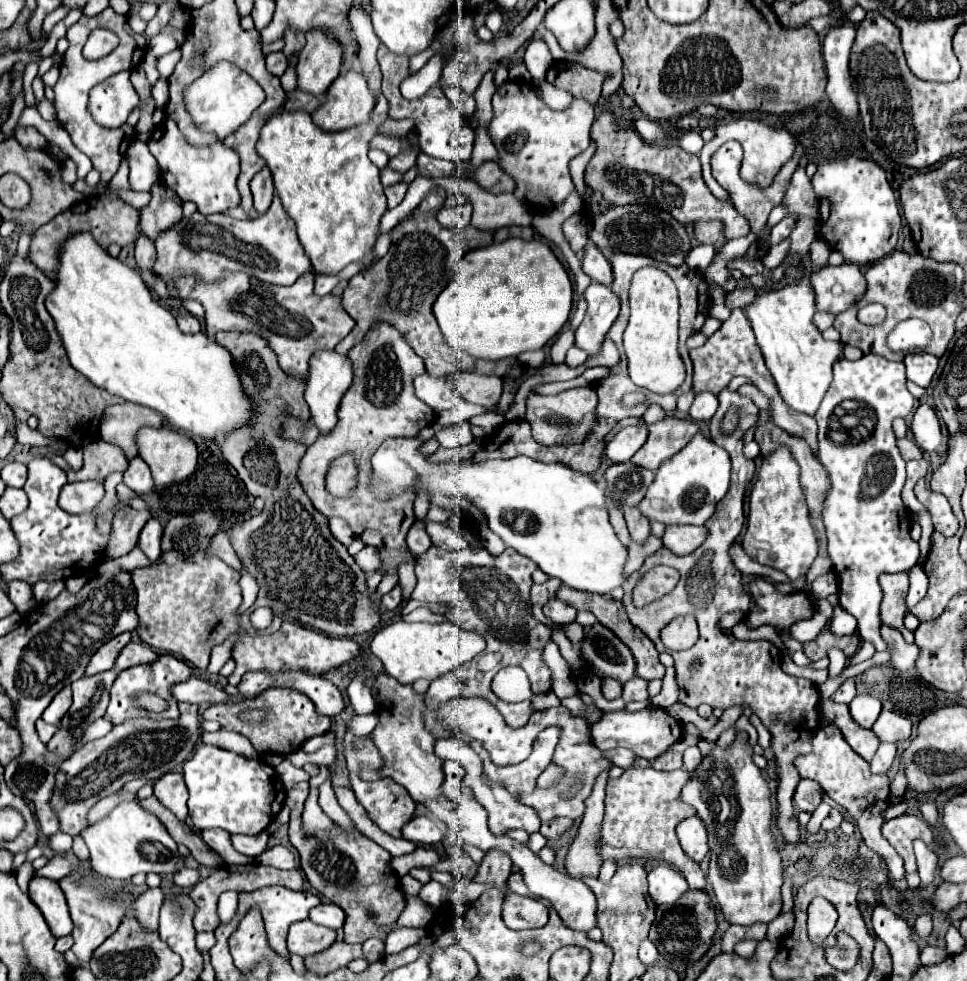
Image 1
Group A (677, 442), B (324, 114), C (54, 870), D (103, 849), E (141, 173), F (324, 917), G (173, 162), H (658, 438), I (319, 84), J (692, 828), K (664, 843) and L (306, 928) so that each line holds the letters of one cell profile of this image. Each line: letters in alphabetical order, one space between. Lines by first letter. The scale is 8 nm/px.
A H
B
C
D
E
F
G
I
J
K
L

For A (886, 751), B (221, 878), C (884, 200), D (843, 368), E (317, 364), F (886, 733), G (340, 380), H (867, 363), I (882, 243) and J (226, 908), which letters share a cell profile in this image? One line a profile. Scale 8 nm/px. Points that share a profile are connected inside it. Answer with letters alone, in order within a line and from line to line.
A
B
C I
D H
E G
F
J

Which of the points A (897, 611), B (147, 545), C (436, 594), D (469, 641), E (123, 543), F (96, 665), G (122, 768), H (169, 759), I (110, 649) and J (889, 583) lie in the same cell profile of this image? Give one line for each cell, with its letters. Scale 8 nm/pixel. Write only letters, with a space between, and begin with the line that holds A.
A J
B
C
D
E
F I
G H

